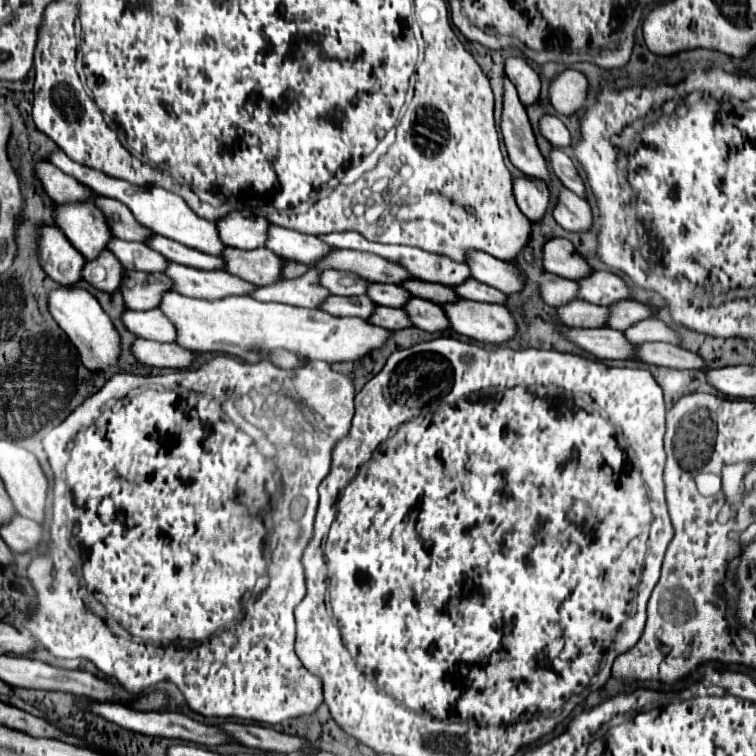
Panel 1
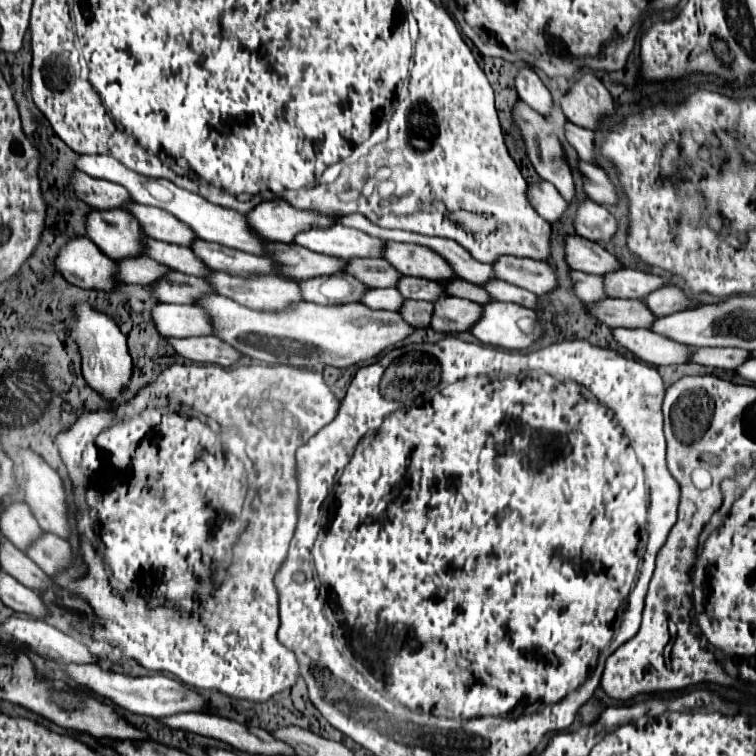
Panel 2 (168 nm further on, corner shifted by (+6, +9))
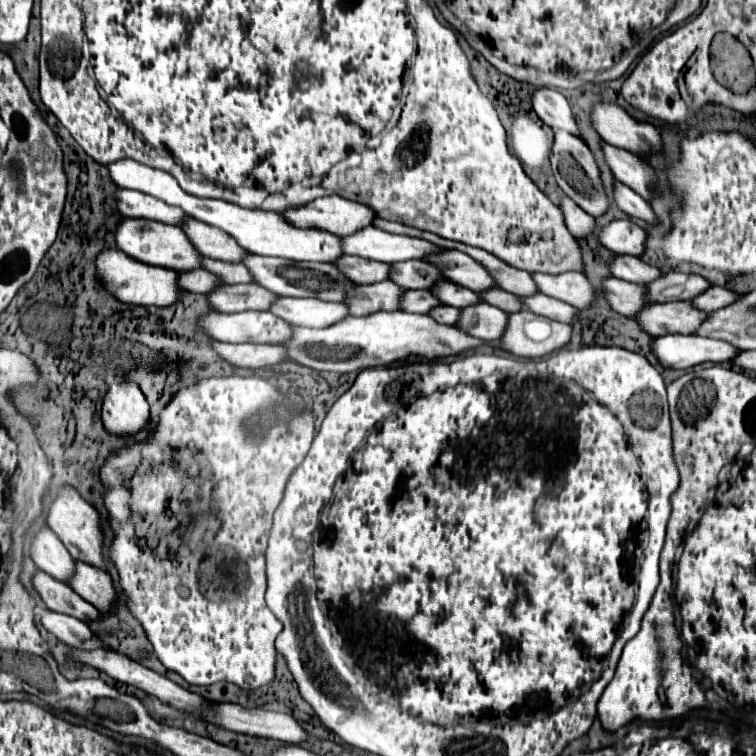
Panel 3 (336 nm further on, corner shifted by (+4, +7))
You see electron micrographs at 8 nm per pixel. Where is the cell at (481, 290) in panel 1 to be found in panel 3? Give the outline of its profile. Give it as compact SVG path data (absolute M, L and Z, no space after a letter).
M537 293L535 297L523 297L521 301L523 301L523 305L527 305L529 311L539 313L543 317L551 317L555 321L563 321L563 323L573 323L575 315L579 313L579 309L567 305L565 301L557 301L553 297L541 295L541 293Z

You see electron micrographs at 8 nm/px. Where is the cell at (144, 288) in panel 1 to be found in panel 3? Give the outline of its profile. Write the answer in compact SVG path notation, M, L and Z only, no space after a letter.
M249 283L249 285L223 285L223 289L215 289L215 293L209 293L207 297L217 311L239 313L249 309L267 311L277 295L257 283Z

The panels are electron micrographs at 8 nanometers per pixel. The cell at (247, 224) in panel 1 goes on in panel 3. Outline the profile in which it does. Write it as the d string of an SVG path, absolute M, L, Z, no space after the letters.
M339 195L315 199L313 203L307 203L307 207L291 209L283 215L287 215L287 219L291 219L299 227L323 227L343 237L353 235L367 225L373 225L373 219L377 217L371 207Z

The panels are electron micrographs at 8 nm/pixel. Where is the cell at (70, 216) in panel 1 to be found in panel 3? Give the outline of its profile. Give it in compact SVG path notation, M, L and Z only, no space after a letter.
M123 219L121 225L117 227L117 247L131 255L133 259L139 259L143 263L159 265L159 267L169 267L175 271L193 271L201 267L203 255L195 249L195 245L189 241L189 237L183 233L181 227L175 225L165 225L159 221L151 219Z

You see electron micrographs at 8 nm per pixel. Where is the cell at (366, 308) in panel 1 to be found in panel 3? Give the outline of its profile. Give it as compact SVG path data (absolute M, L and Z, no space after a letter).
M407 291L403 295L401 307L411 313L429 313L431 309L439 307L441 301L431 291Z

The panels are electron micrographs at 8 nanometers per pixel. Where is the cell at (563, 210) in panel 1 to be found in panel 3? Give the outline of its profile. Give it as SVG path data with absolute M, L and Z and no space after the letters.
M613 221L607 227L599 231L601 243L615 251L617 255L635 255L641 257L645 253L645 241L647 241L647 231L633 221Z

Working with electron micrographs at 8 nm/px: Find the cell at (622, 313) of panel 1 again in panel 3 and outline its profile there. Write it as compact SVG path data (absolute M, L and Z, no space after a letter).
M711 287L707 289L705 293L701 293L699 297L695 297L695 305L701 309L701 311L715 311L715 309L721 309L721 307L727 307L729 303L735 303L739 301L741 295L727 289L727 287Z

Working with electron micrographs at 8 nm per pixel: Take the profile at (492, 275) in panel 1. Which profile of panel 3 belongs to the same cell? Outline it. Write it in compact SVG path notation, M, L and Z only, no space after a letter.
M533 273L541 293L561 299L577 309L587 309L595 301L595 289L583 273L563 273L563 275L543 275Z

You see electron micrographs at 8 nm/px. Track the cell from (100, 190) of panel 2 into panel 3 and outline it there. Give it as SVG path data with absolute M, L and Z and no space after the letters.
M119 189L117 201L119 201L119 211L123 217L143 217L143 219L161 221L161 223L175 223L175 225L181 225L183 219L189 217L183 209L167 205L161 199L155 199L151 195L141 193L141 191Z

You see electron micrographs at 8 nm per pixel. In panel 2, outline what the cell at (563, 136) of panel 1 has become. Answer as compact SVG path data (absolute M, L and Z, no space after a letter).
M567 121L565 123L565 139L583 161L593 163L595 147L593 147L593 131L591 129L583 129L583 127L577 127Z

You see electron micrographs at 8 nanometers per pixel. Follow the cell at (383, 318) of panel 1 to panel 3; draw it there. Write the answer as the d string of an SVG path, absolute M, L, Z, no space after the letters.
M443 305L443 307L435 307L435 311L431 311L429 315L431 315L437 323L457 325L459 315L461 315L461 309L457 309L457 307L449 307L449 305Z

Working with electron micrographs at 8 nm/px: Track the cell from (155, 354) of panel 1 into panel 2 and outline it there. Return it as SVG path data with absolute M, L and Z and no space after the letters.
M213 335L203 337L183 337L183 339L165 339L169 347L175 349L177 355L191 359L195 363L217 363L221 367L231 367L241 355L231 347L225 345L221 339Z

